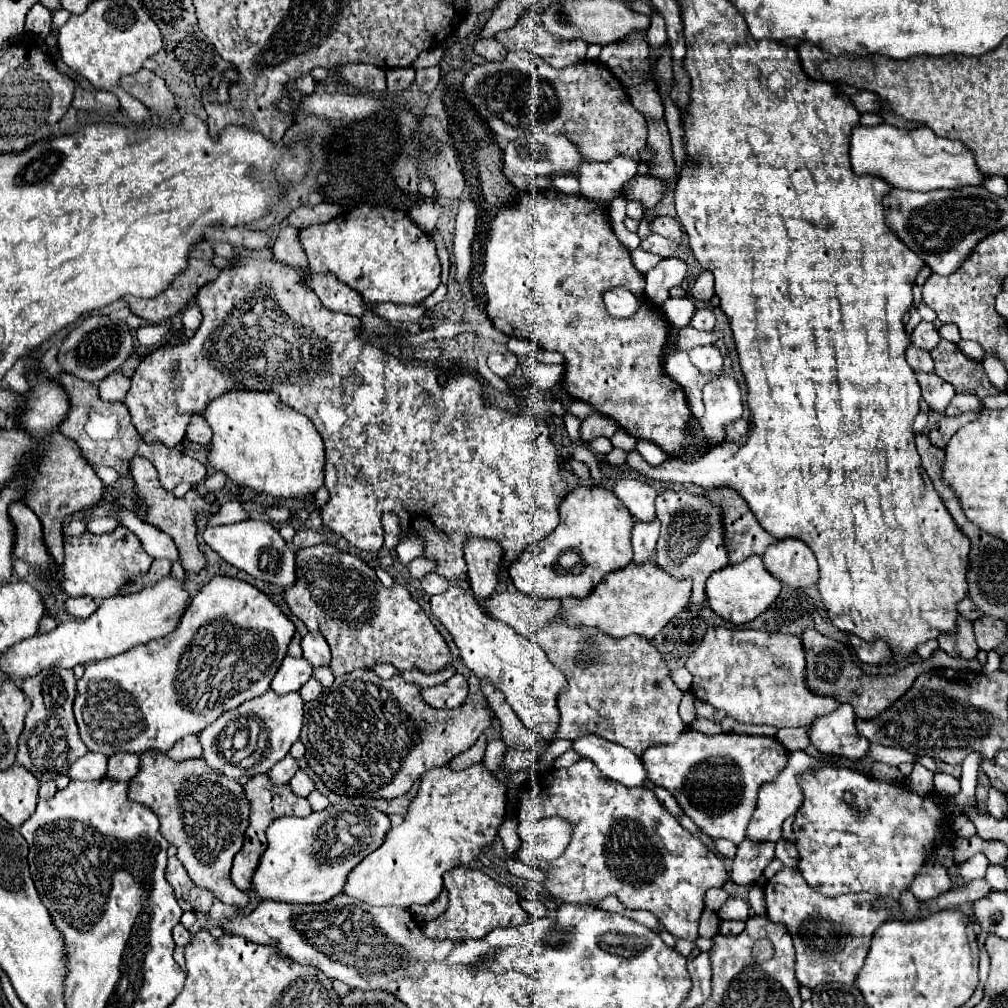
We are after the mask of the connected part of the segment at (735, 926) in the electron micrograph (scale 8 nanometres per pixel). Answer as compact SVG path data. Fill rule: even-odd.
M723 921L719 927L721 935L739 935L745 929L745 921Z

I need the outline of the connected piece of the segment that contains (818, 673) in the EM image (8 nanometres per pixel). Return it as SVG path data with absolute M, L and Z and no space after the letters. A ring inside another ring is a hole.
M807 629L803 635L801 635L801 643L803 643L803 649L805 649L805 661L807 661L807 669L805 669L805 675L807 675L807 685L809 685L809 691L817 693L817 695L829 695L829 697L835 697L839 703L849 703L853 705L855 709L855 715L859 719L871 719L871 717L877 717L879 713L883 713L887 707L893 705L893 701L897 701L899 697L903 697L913 681L917 679L917 675L925 673L934 668L951 668L958 671L981 671L981 664L975 659L965 660L961 658L951 657L947 655L941 649L937 649L931 659L927 659L920 663L911 663L907 665L905 669L889 675L889 677L881 677L881 675L865 675L857 663L853 661L853 655L851 651L843 645L843 643L837 643L829 637L823 637L821 633L817 633L815 629Z

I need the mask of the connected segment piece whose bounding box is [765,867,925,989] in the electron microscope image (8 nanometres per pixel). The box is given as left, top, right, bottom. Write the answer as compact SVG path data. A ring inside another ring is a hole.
M783 867L767 881L765 901L767 901L767 917L775 923L787 925L787 929L791 931L797 949L797 967L795 967L797 981L811 989L827 981L853 985L857 971L863 967L863 959L869 951L871 933L881 923L891 919L899 921L921 919L925 909L925 903L913 897L909 889L903 893L903 911L895 911L889 907L875 909L871 903L877 901L877 897L869 893L825 897L805 883L799 869L789 867Z

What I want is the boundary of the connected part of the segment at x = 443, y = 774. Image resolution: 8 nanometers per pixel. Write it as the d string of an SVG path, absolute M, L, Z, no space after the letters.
M481 763L465 769L465 771L453 771L447 765L435 767L427 771L421 777L421 787L413 803L409 805L409 815L399 827L391 827L387 833L385 843L373 851L369 857L365 857L353 873L349 873L345 883L345 893L375 907L403 907L409 909L411 905L427 905L435 901L443 889L443 873L447 873L453 867L467 865L473 861L479 851L493 843L497 837L497 829L505 819L505 807L507 807L507 789L501 781L497 781Z

